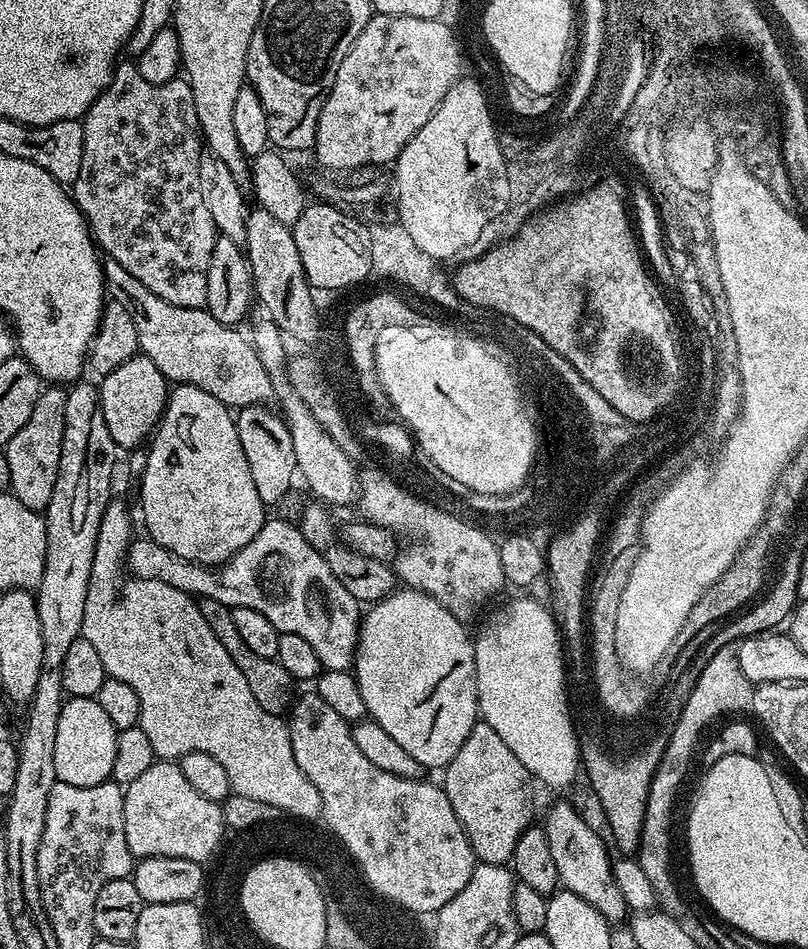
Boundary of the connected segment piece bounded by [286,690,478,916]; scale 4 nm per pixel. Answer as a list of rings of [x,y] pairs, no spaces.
[[[314,690],[308,691],[308,694],[300,695],[295,699],[291,705],[287,726],[288,733],[291,736],[291,749],[294,751],[294,760],[297,762],[299,769],[308,777],[310,782],[314,783],[315,789],[318,790],[320,796],[321,819],[325,820],[329,830],[338,840],[355,845],[353,852],[353,860],[358,868],[364,873],[365,879],[368,881],[370,888],[383,899],[394,903],[396,906],[406,910],[417,916],[424,916],[424,914],[436,914],[446,902],[450,902],[451,898],[457,896],[458,891],[466,886],[466,883],[473,876],[473,870],[478,861],[473,854],[473,847],[470,846],[468,835],[461,823],[458,822],[457,815],[454,814],[453,807],[450,800],[446,797],[444,789],[441,785],[436,785],[426,782],[427,779],[421,778],[419,780],[402,778],[400,775],[395,775],[390,771],[382,770],[381,767],[374,765],[374,762],[368,761],[366,754],[358,749],[354,743],[354,738],[349,721],[346,721],[340,714],[335,713],[330,706],[323,702],[320,695]]]

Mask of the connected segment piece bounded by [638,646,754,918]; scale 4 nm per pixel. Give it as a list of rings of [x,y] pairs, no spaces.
[[[729,646],[718,650],[710,662],[699,669],[697,686],[690,693],[677,724],[670,734],[669,744],[658,763],[657,772],[649,786],[649,798],[646,802],[645,820],[641,828],[638,859],[642,871],[650,878],[650,886],[656,891],[657,905],[663,911],[677,918],[683,917],[684,900],[680,897],[680,888],[672,877],[672,811],[676,808],[676,795],[684,784],[684,775],[692,764],[692,755],[696,752],[696,743],[704,732],[704,727],[711,720],[719,718],[723,712],[740,712],[747,709],[752,702],[754,685],[742,674],[738,662],[738,651]]]

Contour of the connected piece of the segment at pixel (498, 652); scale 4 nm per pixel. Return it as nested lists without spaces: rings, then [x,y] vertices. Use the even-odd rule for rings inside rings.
[[[520,594],[517,600],[512,600],[509,604],[504,604],[488,621],[484,624],[484,629],[480,633],[475,633],[474,658],[476,659],[476,693],[480,699],[479,715],[482,717],[483,723],[494,726],[494,730],[502,738],[502,742],[506,742],[506,746],[510,746],[510,750],[514,750],[514,755],[518,758],[518,762],[522,762],[526,766],[526,770],[537,781],[540,780],[548,788],[566,788],[571,789],[575,782],[575,774],[581,767],[580,744],[576,739],[576,729],[573,727],[572,711],[569,708],[568,685],[565,683],[565,649],[562,647],[561,629],[552,615],[551,611],[541,601],[532,599],[531,595]]]

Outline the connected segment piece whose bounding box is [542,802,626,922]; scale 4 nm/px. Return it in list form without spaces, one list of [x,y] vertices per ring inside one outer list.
[[[572,802],[554,805],[542,821],[542,827],[550,842],[550,854],[554,854],[554,866],[558,866],[561,885],[596,907],[609,922],[623,921],[626,916],[624,899],[618,882],[614,882],[612,860],[599,836],[601,833],[582,820]]]

